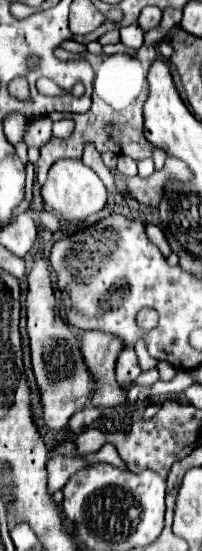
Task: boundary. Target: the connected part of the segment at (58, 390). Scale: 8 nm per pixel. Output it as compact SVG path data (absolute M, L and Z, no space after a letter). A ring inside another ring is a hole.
M36 260L34 268L28 276L28 336L32 348L32 366L34 376L42 394L44 406L44 420L50 432L58 432L66 426L70 416L82 410L94 390L94 380L84 364L80 354L80 340L76 338L74 330L62 322L50 282L50 266L46 260Z

